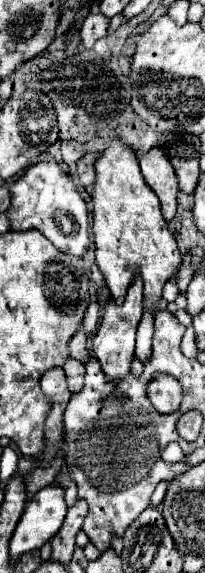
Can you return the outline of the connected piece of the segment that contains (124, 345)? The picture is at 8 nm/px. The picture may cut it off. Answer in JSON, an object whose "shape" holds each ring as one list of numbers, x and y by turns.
{"shape":[[135,278,135,282,129,286,125,302,121,306,115,306,113,300,109,300,105,304,101,326,93,338,93,356,99,360,99,364,105,372,105,380,119,382,129,374,131,360,135,354,135,334,137,334,141,316,143,316,143,282,139,278]]}

